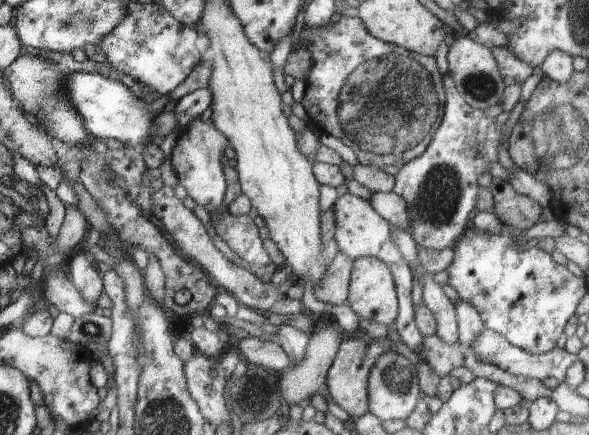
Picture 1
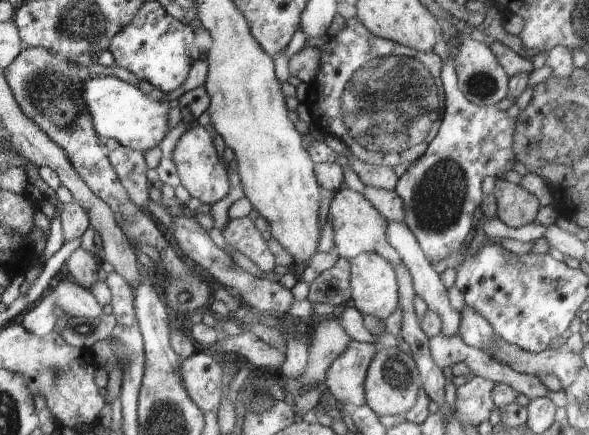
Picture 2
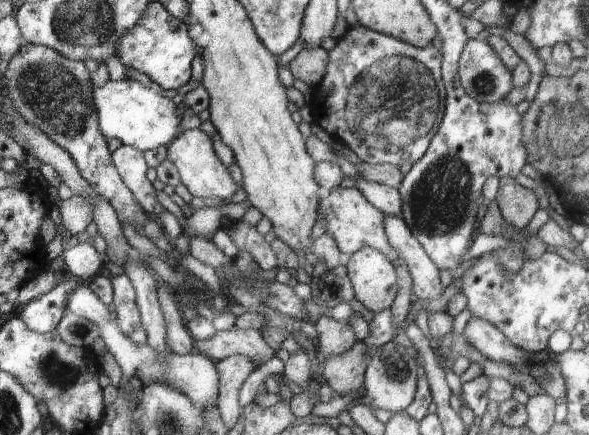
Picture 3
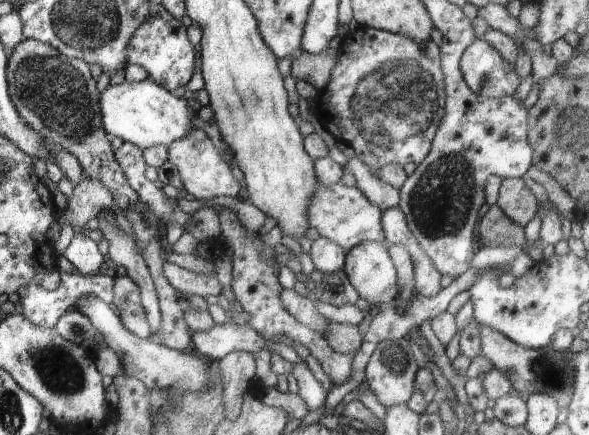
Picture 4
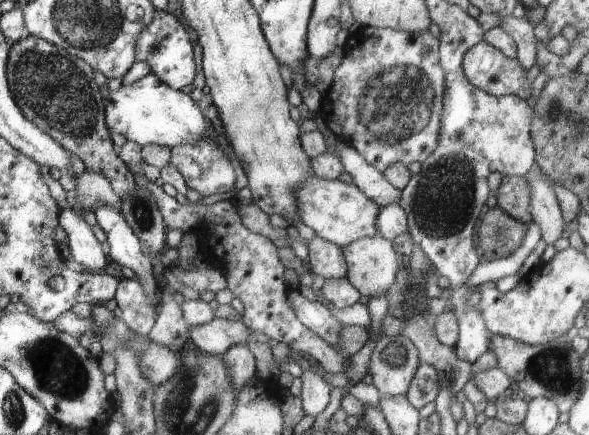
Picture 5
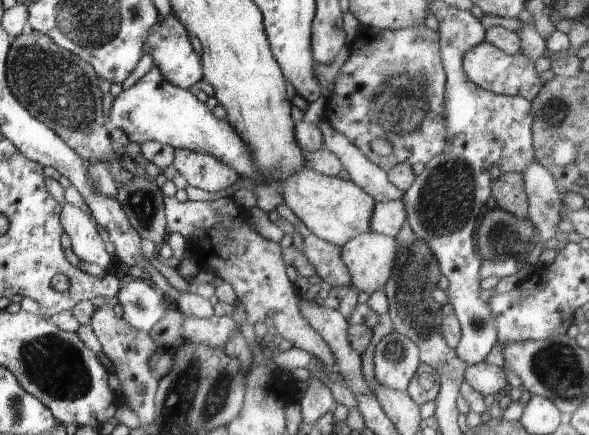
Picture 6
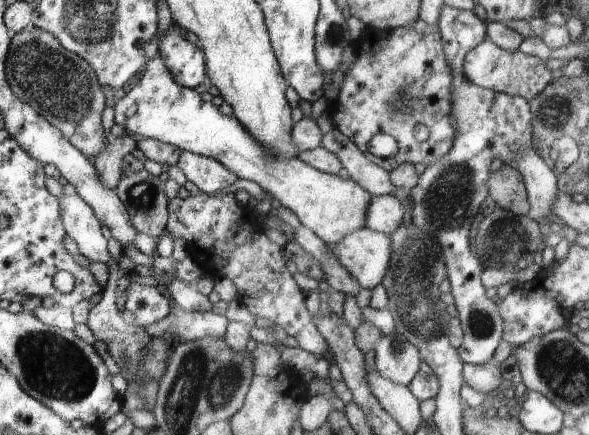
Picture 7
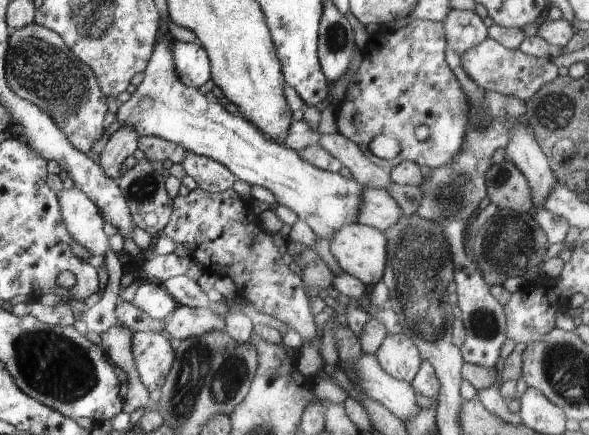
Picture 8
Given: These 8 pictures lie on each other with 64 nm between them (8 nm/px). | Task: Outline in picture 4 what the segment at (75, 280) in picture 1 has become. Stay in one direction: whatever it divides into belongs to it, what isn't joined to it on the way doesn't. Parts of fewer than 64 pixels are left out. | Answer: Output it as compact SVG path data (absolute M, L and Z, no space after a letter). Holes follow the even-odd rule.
M74 227L73 230L74 236L63 256L74 265L75 272L96 275L105 258L98 249L98 242L87 236L86 228Z

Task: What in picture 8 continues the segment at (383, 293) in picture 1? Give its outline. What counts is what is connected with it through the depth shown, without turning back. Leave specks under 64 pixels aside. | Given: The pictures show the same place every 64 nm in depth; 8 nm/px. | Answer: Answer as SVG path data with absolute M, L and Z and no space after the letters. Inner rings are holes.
M348 224L330 240L330 251L343 272L358 278L364 285L372 286L384 279L388 264L388 240L383 231L368 225Z

